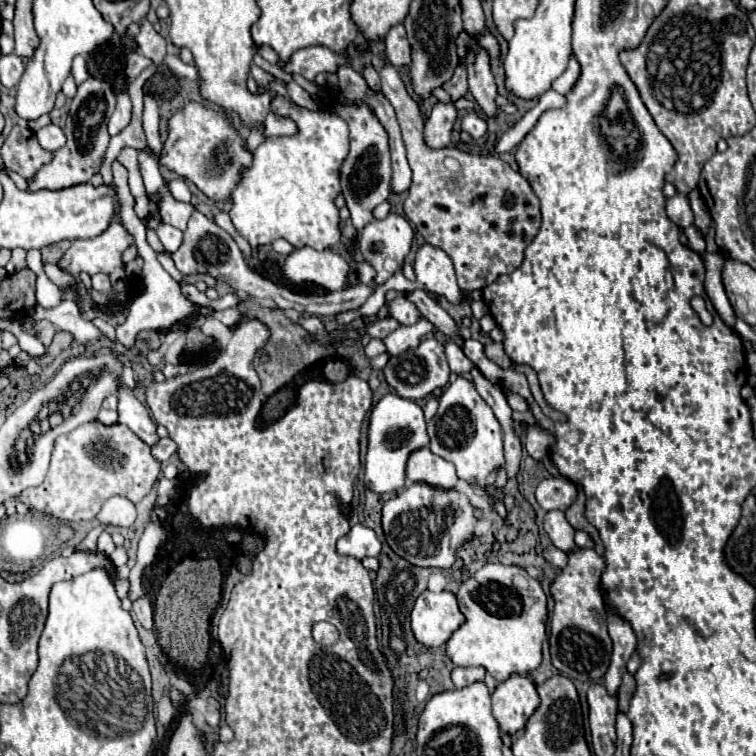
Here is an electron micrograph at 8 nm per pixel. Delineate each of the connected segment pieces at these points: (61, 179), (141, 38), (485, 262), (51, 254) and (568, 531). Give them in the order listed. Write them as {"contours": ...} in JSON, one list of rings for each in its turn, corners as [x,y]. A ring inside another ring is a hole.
{"contours":[[[[89,77],[81,85],[77,85],[77,93],[71,99],[69,105],[69,119],[65,125],[65,135],[67,143],[53,153],[53,161],[45,165],[31,181],[29,181],[29,191],[37,189],[63,189],[69,185],[85,183],[89,181],[95,173],[99,173],[103,155],[109,145],[109,133],[107,133],[107,121],[111,113],[115,111],[115,91],[111,83],[103,79]]],[[[149,21],[139,23],[139,33],[137,33],[137,45],[145,57],[149,57],[155,65],[161,65],[165,59],[165,39],[155,33]]],[[[387,63],[379,75],[381,75],[381,91],[391,101],[391,105],[397,113],[397,121],[399,121],[403,141],[407,147],[409,167],[413,171],[409,195],[403,203],[403,213],[409,219],[409,223],[413,223],[417,233],[427,243],[443,249],[451,257],[451,261],[455,265],[459,287],[465,291],[483,289],[483,287],[491,285],[499,275],[507,275],[507,273],[515,271],[515,267],[519,267],[519,263],[523,263],[525,249],[529,247],[531,239],[537,235],[539,225],[541,225],[539,199],[537,199],[535,191],[531,191],[531,185],[527,183],[527,179],[521,173],[513,171],[505,161],[501,161],[493,155],[465,153],[455,147],[441,147],[441,149],[431,151],[431,147],[427,147],[427,143],[423,143],[423,123],[425,121],[421,117],[419,105],[407,93],[397,69],[391,63]],[[445,157],[457,159],[461,163],[461,171],[459,173],[449,171],[443,163]]],[[[61,241],[61,243],[53,243],[41,249],[43,253],[43,263],[57,263],[59,255],[63,255],[63,251],[67,251],[67,247],[71,247],[71,241]]],[[[549,511],[545,515],[545,531],[549,533],[553,545],[561,551],[565,551],[567,555],[571,551],[579,551],[579,547],[573,541],[573,533],[575,529],[569,525],[569,521],[565,519],[563,511]]]]}

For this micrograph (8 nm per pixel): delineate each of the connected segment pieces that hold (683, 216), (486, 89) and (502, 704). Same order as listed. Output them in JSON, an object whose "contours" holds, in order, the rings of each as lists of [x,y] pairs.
{"contours":[[[[677,193],[677,195],[669,197],[665,207],[667,207],[669,219],[671,219],[675,225],[679,225],[681,229],[693,225],[693,211],[691,211],[691,207],[689,207],[689,197],[687,197],[685,193]]],[[[475,45],[467,55],[467,73],[469,73],[469,91],[473,93],[475,101],[479,103],[487,119],[497,117],[497,105],[495,105],[497,87],[489,67],[489,57],[479,45]]],[[[515,673],[501,681],[493,693],[493,715],[499,727],[509,735],[523,729],[537,707],[539,693],[529,675]]]]}

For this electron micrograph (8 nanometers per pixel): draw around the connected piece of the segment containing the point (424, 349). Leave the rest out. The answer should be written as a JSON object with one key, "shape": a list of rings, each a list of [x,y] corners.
{"shape":[[[425,339],[417,349],[405,351],[399,357],[391,357],[385,365],[385,379],[405,399],[421,399],[431,395],[433,389],[445,387],[449,383],[449,365],[443,353],[443,345],[435,339]]]}

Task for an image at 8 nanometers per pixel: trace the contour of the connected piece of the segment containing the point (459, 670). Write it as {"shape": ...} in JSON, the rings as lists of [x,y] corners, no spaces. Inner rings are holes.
{"shape":[[[453,667],[451,671],[451,679],[455,683],[457,689],[469,685],[469,683],[475,683],[475,681],[483,681],[485,679],[485,673],[483,667]]]}

